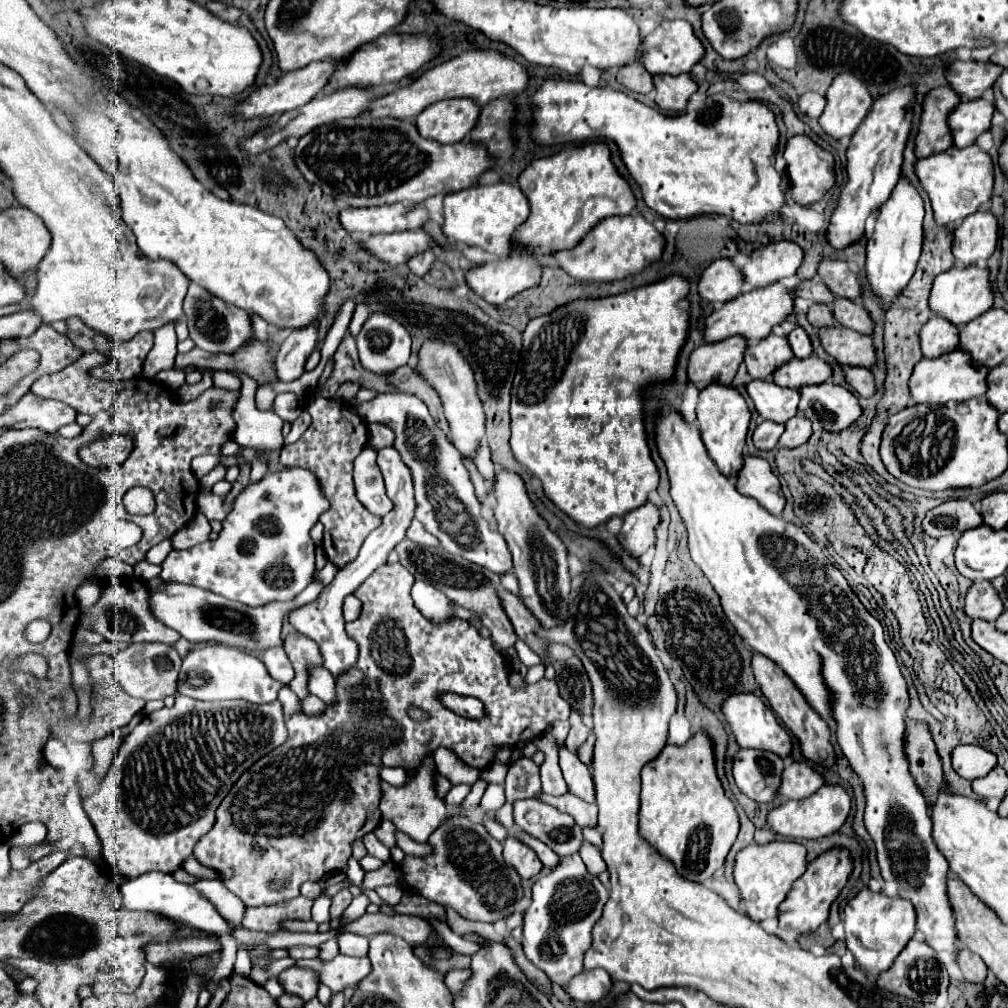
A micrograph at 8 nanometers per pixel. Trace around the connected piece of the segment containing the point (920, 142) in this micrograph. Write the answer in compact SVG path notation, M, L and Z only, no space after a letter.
M949 86L931 90L923 100L923 114L919 122L919 132L915 138L915 156L927 158L931 154L943 152L953 146L953 138L947 126L947 114L961 102L961 98L951 92Z

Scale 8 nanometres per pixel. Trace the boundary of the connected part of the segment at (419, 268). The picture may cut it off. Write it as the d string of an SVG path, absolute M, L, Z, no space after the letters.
M427 248L425 252L413 256L407 264L409 264L409 268L411 268L413 274L423 276L425 272L429 272L429 268L431 268L433 262L435 262L435 250L433 250L433 248Z

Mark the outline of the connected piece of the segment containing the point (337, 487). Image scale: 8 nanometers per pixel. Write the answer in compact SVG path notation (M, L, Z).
M327 398L311 400L307 404L307 410L313 422L295 444L287 444L281 450L281 464L301 466L317 476L323 496L329 500L329 508L325 510L325 514L319 516L319 522L325 526L323 548L327 560L333 562L337 568L343 568L357 558L363 540L381 524L381 518L365 510L363 504L357 500L353 486L353 460L367 444L367 426L351 408Z

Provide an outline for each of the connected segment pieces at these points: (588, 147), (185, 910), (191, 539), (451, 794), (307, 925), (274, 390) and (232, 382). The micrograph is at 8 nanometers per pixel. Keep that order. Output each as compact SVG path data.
M601 142L565 148L559 154L533 160L521 172L519 188L531 206L531 214L513 232L511 254L503 260L483 262L465 272L467 286L493 306L501 306L509 298L535 288L541 280L541 260L545 256L575 248L603 218L627 216L635 208L635 196L629 184L617 174L609 148Z
M147 872L143 876L139 876L137 880L129 880L127 878L121 878L125 884L121 886L121 908L131 908L131 910L151 910L151 912L159 912L159 914L165 914L165 916L173 916L173 920L179 920L183 924L191 924L199 930L207 930L207 932L217 932L221 934L221 944L223 944L223 950L225 954L221 954L221 962L217 966L213 979L207 986L207 990L213 994L216 990L217 982L223 978L227 978L231 972L235 970L241 974L241 976L247 976L251 974L251 956L247 952L239 952L237 954L237 942L229 936L231 934L231 928L225 924L225 918L217 912L217 908L201 894L197 892L193 886L187 886L187 884L181 884L177 882L171 874L163 874L163 872Z
M195 514L193 520L181 532L173 534L171 546L173 546L173 550L193 548L193 546L203 544L205 540L209 540L209 532L211 532L209 520L203 514Z
M457 784L457 786L453 786L449 792L447 792L447 796L445 796L445 804L447 806L455 806L455 804L461 804L463 800L465 800L465 796L469 794L469 790L471 790L471 786L467 786L467 784Z
M309 920L309 922L287 922L287 924L283 924L281 930L287 930L287 932L315 932L317 924L313 920Z
M267 382L267 384L261 384L257 388L257 406L261 410L271 410L273 408L273 400L279 392L289 392L289 384L281 384L281 382Z
M213 372L213 386L219 386L219 388L229 388L229 390L239 390L241 388L241 382L239 378L231 376L229 372Z

